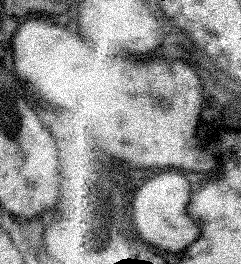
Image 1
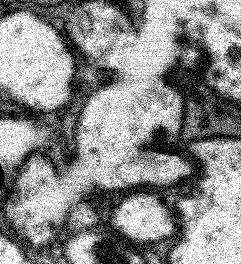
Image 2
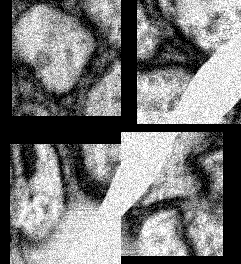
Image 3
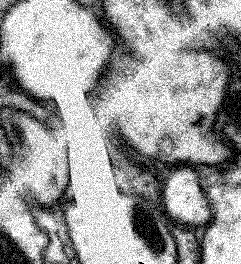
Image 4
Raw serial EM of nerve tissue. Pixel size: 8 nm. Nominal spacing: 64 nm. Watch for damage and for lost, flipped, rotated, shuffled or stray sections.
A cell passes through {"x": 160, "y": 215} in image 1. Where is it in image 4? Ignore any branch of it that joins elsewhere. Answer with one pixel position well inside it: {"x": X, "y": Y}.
{"x": 183, "y": 199}

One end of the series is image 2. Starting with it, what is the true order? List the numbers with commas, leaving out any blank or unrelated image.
2, 4, 3, 1

